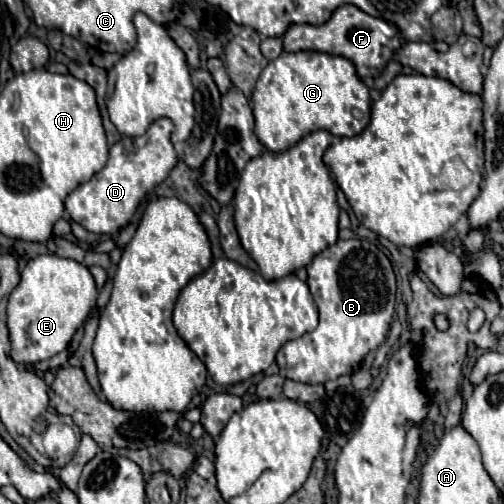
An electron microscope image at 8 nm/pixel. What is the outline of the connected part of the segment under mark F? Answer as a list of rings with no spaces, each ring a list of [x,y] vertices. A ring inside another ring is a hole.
[[[351,4],[337,8],[333,12],[333,16],[321,26],[291,24],[287,28],[287,32],[283,34],[283,50],[285,52],[315,50],[315,52],[325,52],[325,54],[333,54],[333,56],[335,54],[345,56],[355,64],[357,74],[361,78],[375,78],[385,68],[385,64],[393,58],[393,50],[399,46],[401,46],[401,38],[393,24],[373,18]]]

